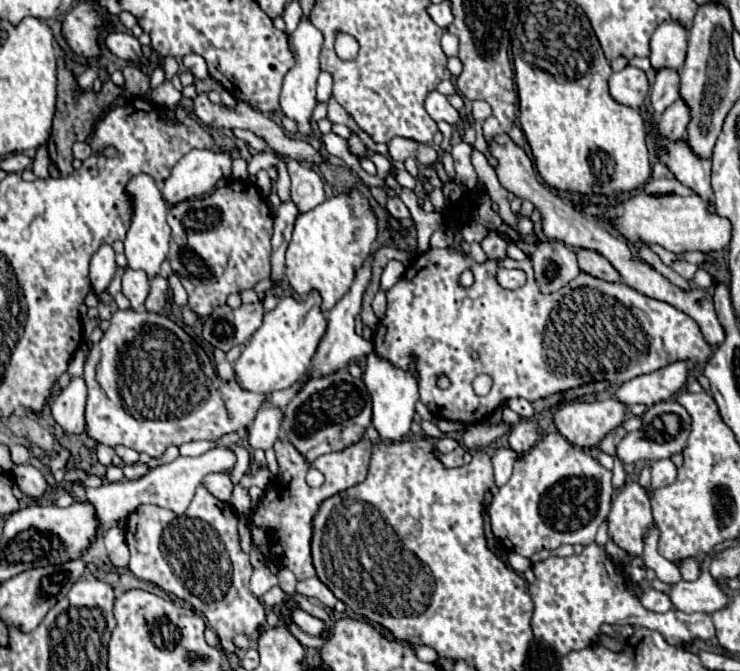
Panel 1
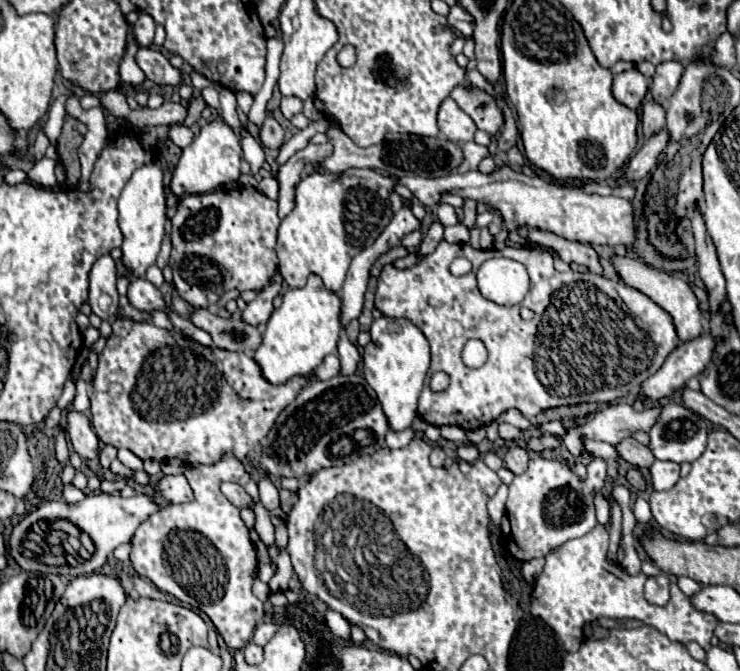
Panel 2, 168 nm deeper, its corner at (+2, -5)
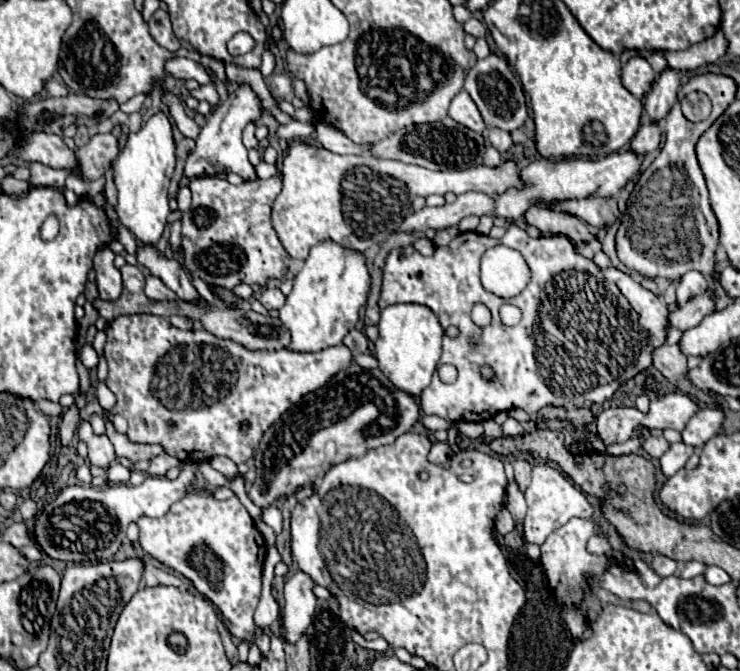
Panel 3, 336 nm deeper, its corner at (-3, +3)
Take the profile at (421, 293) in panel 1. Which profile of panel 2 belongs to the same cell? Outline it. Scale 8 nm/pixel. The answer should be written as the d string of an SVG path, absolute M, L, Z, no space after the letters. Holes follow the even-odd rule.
M443 240L433 254L421 258L415 266L407 270L397 270L393 264L387 264L379 274L375 306L385 316L411 320L417 328L421 328L431 346L431 366L427 372L427 382L419 396L419 416L435 426L457 424L463 430L475 430L483 424L489 424L509 408L519 408L527 418L535 418L541 410L555 406L581 402L613 402L639 388L643 380L647 380L663 366L669 352L679 346L677 330L673 328L671 316L651 298L621 282L597 278L597 274L591 272L557 272L551 254L541 248L507 246L505 250L473 250L469 244L447 244ZM455 256L465 256L467 260L471 260L473 270L461 278L453 276L449 266ZM497 256L517 260L527 268L531 276L531 288L525 296L523 306L535 312L533 320L523 320L519 316L519 306L499 306L483 300L481 292L477 292L477 268L485 260ZM469 338L479 338L489 352L487 362L477 370L471 370L461 362L461 350ZM439 370L451 376L451 384L445 392L435 394L429 388L429 378Z

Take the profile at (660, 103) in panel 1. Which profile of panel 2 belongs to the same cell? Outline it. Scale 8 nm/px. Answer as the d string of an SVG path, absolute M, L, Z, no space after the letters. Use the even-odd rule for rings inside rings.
M647 98L647 102L643 104L643 132L645 138L649 138L651 134L655 134L659 128L665 126L665 106L657 104L653 98Z

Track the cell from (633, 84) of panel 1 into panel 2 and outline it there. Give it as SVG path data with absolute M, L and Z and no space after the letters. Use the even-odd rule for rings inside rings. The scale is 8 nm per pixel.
M631 68L613 78L613 96L627 108L637 110L647 94L647 86L647 78L637 68Z

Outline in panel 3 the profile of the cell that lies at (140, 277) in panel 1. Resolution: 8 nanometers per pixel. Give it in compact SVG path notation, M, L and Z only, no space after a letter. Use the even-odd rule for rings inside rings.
M156 276L146 278L146 296L150 300L160 300L160 302L176 300L176 294L166 284L162 284L162 280L158 280Z

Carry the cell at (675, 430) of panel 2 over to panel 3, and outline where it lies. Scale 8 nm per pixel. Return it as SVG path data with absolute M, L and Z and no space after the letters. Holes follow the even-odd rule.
M700 408L692 420L688 422L688 426L684 428L682 432L682 438L684 438L684 444L690 444L690 446L698 446L702 448L710 438L714 438L720 428L722 428L722 422L724 422L724 412L722 408Z

